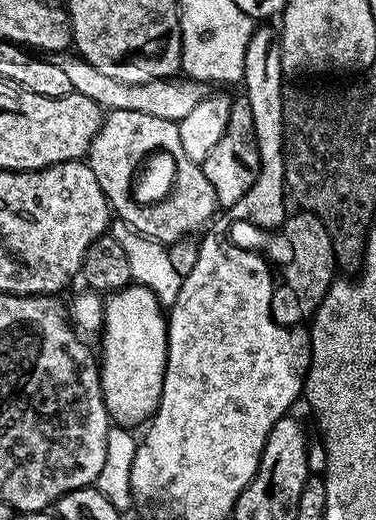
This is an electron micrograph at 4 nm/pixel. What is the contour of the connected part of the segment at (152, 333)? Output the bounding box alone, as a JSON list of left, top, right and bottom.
[99,284,168,427]

